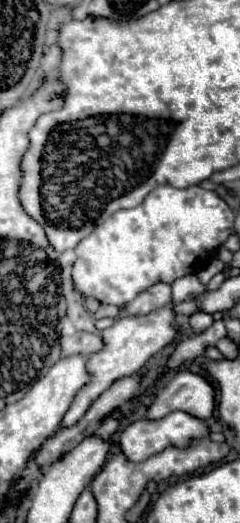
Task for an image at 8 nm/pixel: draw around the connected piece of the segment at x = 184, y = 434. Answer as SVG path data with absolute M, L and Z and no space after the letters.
M172 412L160 420L138 420L132 422L120 436L120 448L132 462L142 462L154 456L154 452L162 452L170 444L186 444L190 436L208 436L208 426L186 414Z

